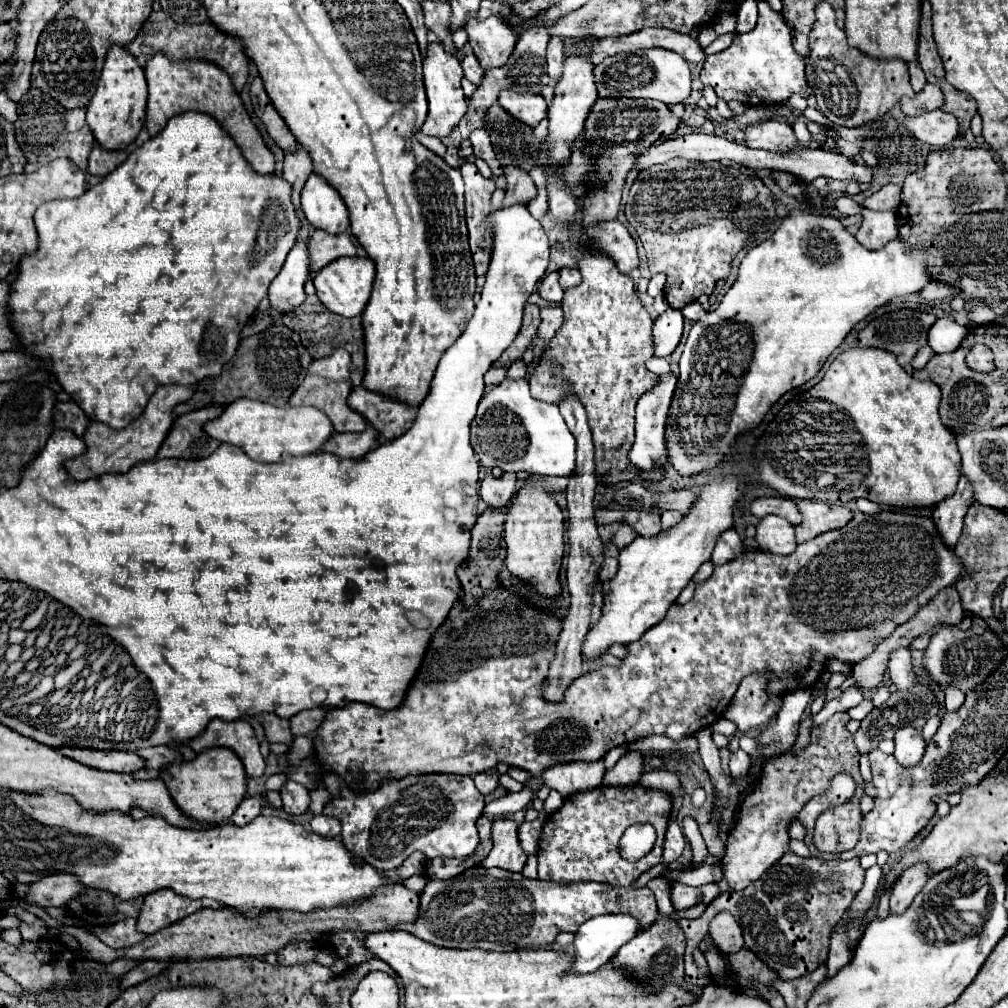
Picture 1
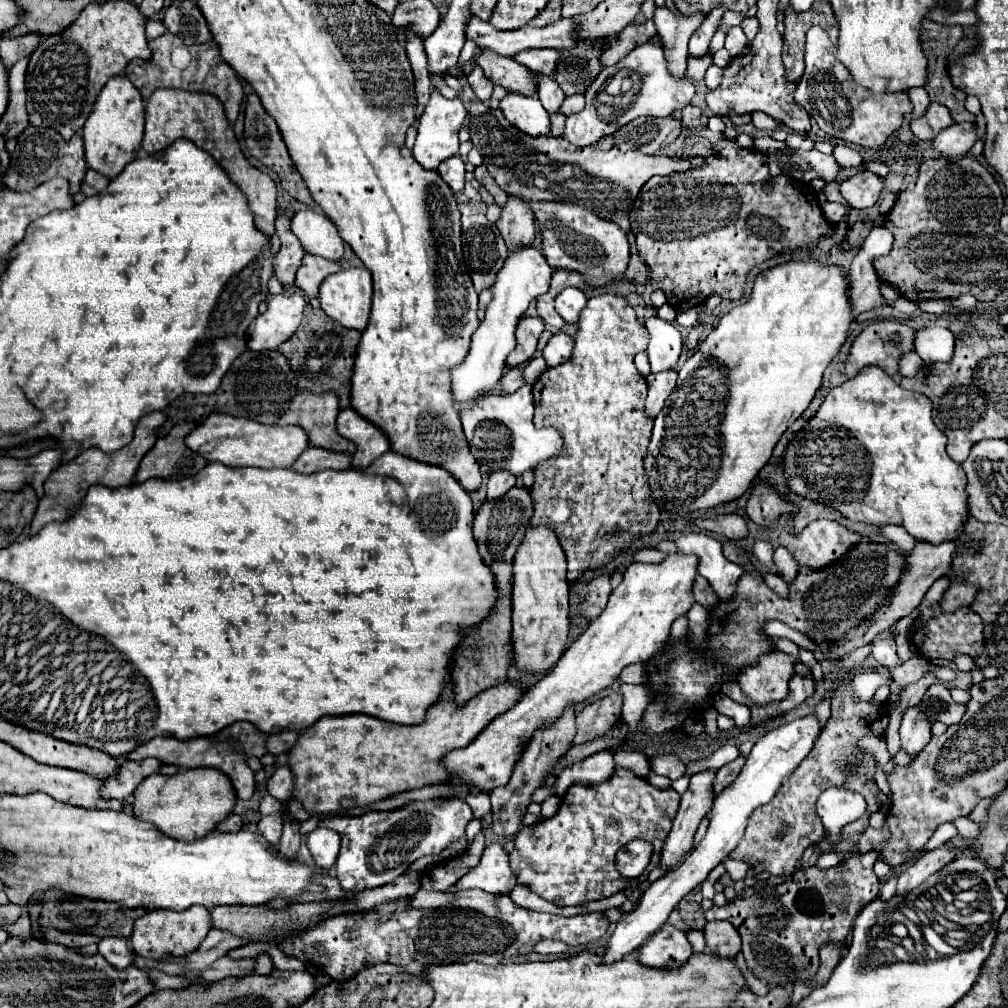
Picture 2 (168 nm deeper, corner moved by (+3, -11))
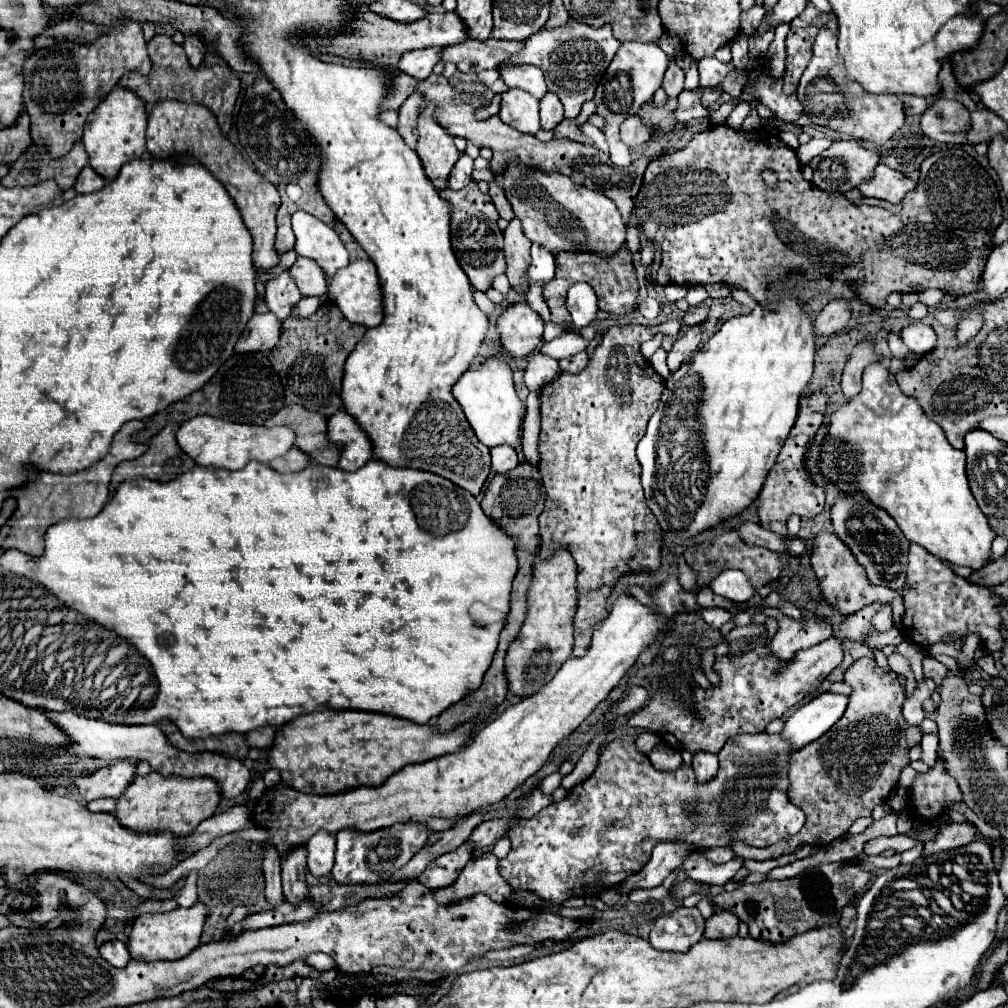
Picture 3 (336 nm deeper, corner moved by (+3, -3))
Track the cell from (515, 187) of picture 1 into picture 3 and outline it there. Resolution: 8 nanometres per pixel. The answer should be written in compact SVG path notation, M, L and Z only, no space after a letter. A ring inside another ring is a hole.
M513 217L507 225L507 229L503 231L503 235L505 235L505 249L503 251L505 251L505 259L507 259L509 283L519 293L527 293L527 285L523 283L521 275L525 275L525 269L531 261L531 257L529 257L531 241L523 233L521 219Z

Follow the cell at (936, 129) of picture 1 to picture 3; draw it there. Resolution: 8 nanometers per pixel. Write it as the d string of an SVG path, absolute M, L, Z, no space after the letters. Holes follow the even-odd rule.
M977 109L971 113L971 129L967 131L967 143L977 145L981 141L989 141L993 135L1005 135L1007 127L1001 117L997 117L989 109Z

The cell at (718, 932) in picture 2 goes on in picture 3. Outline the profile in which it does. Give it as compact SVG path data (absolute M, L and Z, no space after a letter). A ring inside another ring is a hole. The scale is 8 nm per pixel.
M721 911L721 913L713 913L707 919L705 937L707 939L727 939L727 937L735 937L737 929L739 929L737 915L729 911Z

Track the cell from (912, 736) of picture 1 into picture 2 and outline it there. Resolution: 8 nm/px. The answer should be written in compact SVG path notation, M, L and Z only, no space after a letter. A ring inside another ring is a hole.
M909 707L901 719L901 749L909 755L917 755L931 739L931 723L927 721L923 709Z

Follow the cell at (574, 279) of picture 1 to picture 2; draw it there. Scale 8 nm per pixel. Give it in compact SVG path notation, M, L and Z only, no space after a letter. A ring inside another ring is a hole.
M569 287L557 295L555 309L565 319L565 323L575 325L579 321L579 313L585 307L585 303L587 303L587 295L581 289Z

